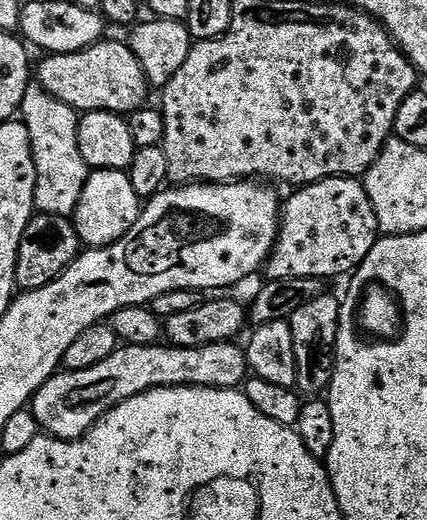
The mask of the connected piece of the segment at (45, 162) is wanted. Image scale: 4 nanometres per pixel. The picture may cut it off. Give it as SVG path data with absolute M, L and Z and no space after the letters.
M31 81L24 93L20 108L21 122L25 123L30 134L30 148L36 161L36 197L35 208L44 215L73 216L80 205L80 195L88 181L92 168L80 154L78 140L79 112L64 101L52 97L42 84Z

